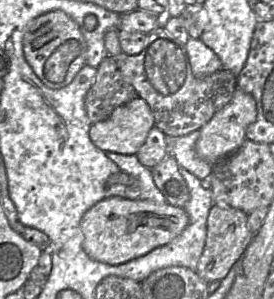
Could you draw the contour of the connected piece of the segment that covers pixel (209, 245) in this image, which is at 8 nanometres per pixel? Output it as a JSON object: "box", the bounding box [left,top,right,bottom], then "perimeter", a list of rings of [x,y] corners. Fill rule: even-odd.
{"box":[196,205,253,283],"perimeter":[[[213,205],[207,217],[206,239],[199,258],[196,274],[206,283],[223,280],[232,266],[240,262],[253,235],[247,227],[248,214],[226,206]]]}

